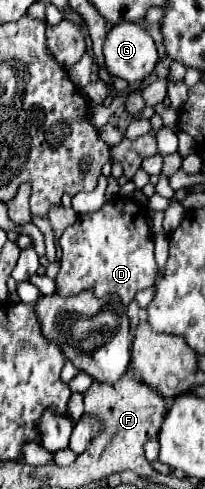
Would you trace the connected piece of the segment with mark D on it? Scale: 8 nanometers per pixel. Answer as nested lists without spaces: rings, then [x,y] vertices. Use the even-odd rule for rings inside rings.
[[[112,197],[96,213],[78,213],[74,225],[60,239],[64,257],[56,275],[56,293],[62,297],[92,289],[98,299],[118,295],[128,305],[136,291],[152,287],[158,273],[154,259],[154,237],[148,227],[148,209],[134,197]]]

